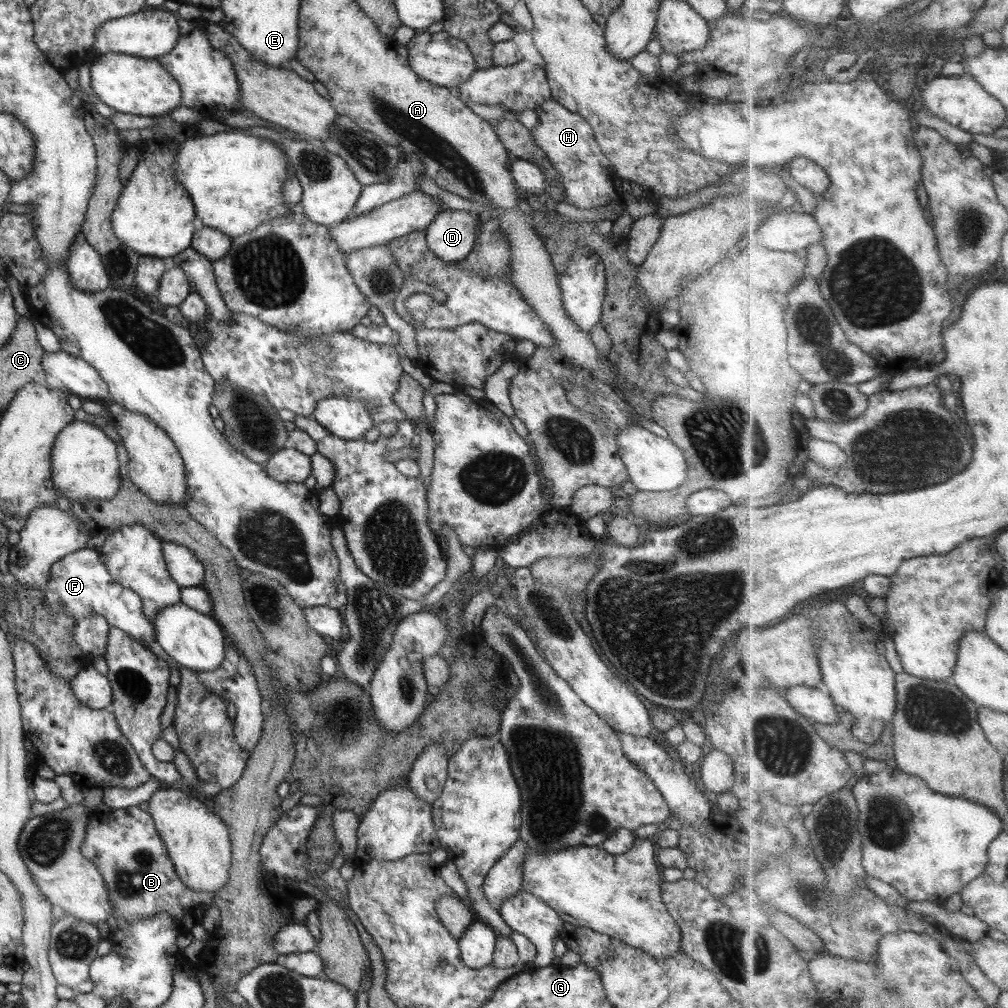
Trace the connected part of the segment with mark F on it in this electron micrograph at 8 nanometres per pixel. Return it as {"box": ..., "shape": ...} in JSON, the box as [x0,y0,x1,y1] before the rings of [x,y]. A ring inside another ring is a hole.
{"box":[42,548,157,643],"shape":[[[82,548],[57,560],[51,566],[50,580],[42,588],[42,593],[50,614],[64,611],[66,615],[80,619],[94,613],[103,616],[111,627],[123,630],[140,643],[157,640],[155,626],[142,612],[142,597],[115,582],[96,549]]]}

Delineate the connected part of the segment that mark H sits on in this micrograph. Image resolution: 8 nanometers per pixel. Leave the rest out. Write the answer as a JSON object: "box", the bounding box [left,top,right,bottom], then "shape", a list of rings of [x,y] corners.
{"box":[530,98,624,209],"shape":[[[552,98],[545,100],[539,104],[535,109],[538,115],[538,124],[534,128],[530,128],[530,135],[534,139],[534,143],[538,143],[538,147],[542,148],[543,154],[546,154],[550,159],[550,163],[554,165],[554,170],[562,176],[562,185],[564,185],[565,196],[567,198],[563,201],[577,209],[591,209],[610,205],[612,203],[622,203],[624,180],[616,174],[613,164],[604,156],[597,140],[594,140],[592,127],[582,116],[570,112],[564,108],[557,100]]]}

